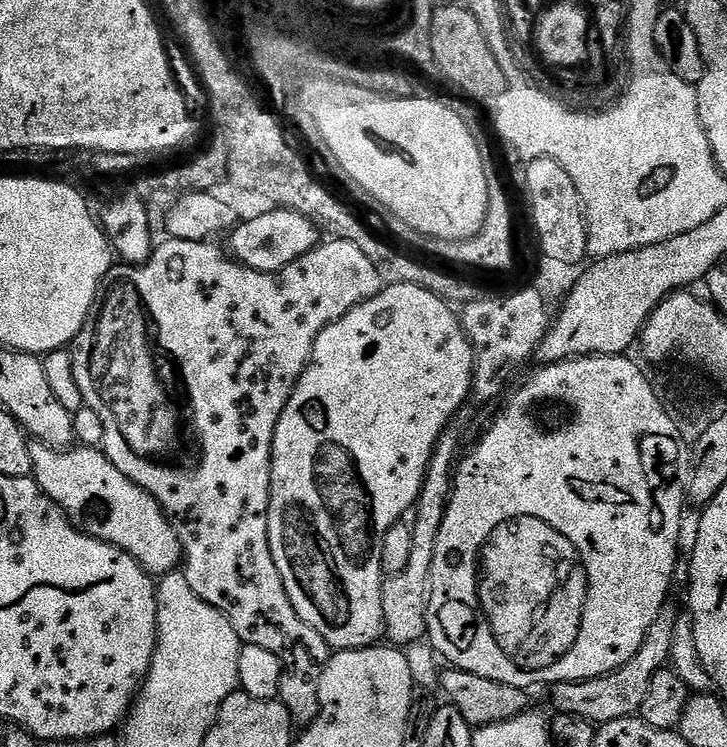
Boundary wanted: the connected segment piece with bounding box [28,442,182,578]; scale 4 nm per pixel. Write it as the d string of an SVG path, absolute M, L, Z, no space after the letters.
M36 442L29 447L28 452L32 460L31 475L36 485L67 516L76 531L120 548L130 558L138 561L145 572L156 578L167 576L181 563L182 549L176 533L172 531L172 521L164 515L156 499L146 490L139 488L130 478L126 478L126 474L114 467L103 451L83 446L76 446L71 450L57 450Z

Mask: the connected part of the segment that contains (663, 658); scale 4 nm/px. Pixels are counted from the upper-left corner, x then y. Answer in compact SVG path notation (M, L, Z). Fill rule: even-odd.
M665 610L658 614L654 626L642 638L642 646L638 646L638 654L630 658L618 670L614 670L609 676L599 676L593 680L577 680L574 684L553 684L552 704L559 715L570 716L577 720L585 720L587 724L599 726L609 724L615 720L621 720L627 716L636 716L642 706L642 698L646 698L646 690L650 690L650 678L654 678L656 672L669 663L672 648L672 631L676 628L676 616L671 610Z

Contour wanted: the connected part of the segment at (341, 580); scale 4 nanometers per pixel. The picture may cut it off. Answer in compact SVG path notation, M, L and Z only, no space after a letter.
M389 284L381 287L380 293L377 296L370 298L366 302L362 302L357 308L350 309L345 316L338 318L318 334L318 338L312 343L312 355L309 359L308 366L304 369L302 375L300 375L300 380L296 384L296 389L292 391L292 397L288 399L286 406L282 410L282 414L278 418L278 426L274 430L274 438L272 439L272 485L270 486L270 502L268 503L268 531L272 534L280 532L280 548L279 544L273 547L272 557L274 558L274 566L278 566L278 574L286 586L286 594L290 598L290 602L294 606L298 618L302 618L302 622L306 622L306 626L318 630L320 637L328 643L329 649L351 650L353 648L370 648L379 641L376 639L382 636L382 631L384 629L384 581L386 576L380 566L381 543L384 539L384 535L388 533L395 524L401 523L401 521L405 519L404 511L406 511L407 508L409 511L409 509L415 505L417 497L420 496L420 487L424 485L424 474L428 469L432 451L436 449L436 444L440 441L441 434L443 434L444 429L448 427L456 413L469 403L470 393L472 391L472 346L468 342L468 337L464 334L464 329L460 327L457 313L455 311L452 313L451 310L453 311L449 301L443 300L441 296L435 296L430 290L422 290L422 286Z

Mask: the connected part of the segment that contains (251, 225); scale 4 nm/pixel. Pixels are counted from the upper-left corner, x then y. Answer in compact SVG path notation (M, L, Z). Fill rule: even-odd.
M276 207L272 212L260 218L239 221L230 232L230 236L232 236L230 252L235 259L248 268L259 272L277 273L286 266L290 266L290 262L294 262L310 250L314 250L322 240L322 236L319 234L321 235L317 225L313 224L308 217L303 216L301 212Z

